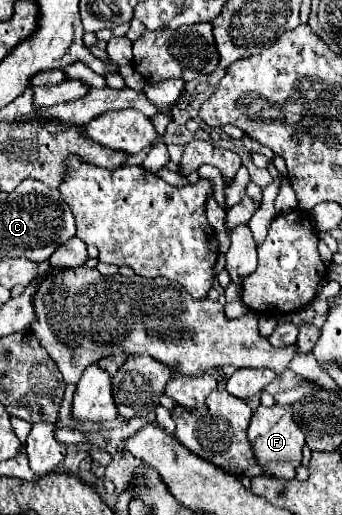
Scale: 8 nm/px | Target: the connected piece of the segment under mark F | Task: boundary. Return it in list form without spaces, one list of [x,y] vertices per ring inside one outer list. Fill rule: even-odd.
[[[258,406],[252,414],[248,426],[248,440],[256,452],[258,464],[266,468],[266,474],[276,478],[294,478],[294,470],[302,460],[302,446],[304,446],[304,432],[294,420],[292,406]]]

